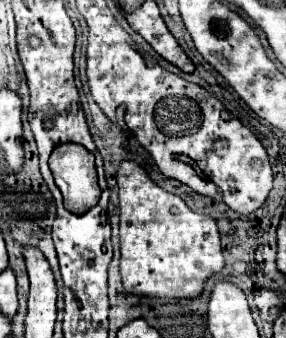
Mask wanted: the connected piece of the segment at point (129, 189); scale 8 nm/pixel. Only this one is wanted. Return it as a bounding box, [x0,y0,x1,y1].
[116,160,224,298]

